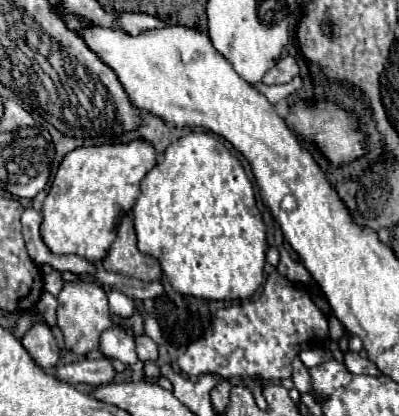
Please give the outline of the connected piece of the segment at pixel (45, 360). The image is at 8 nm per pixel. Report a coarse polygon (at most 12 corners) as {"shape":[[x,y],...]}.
{"shape":[[33,325],[21,339],[41,369],[59,361],[49,325]]}

